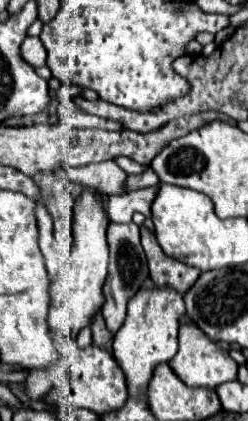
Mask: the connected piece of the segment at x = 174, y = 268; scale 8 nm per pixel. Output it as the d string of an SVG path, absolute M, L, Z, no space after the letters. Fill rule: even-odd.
M141 226L141 244L143 250L147 254L147 260L151 264L151 280L157 286L167 286L177 290L181 296L193 288L193 284L197 282L197 276L201 276L199 268L187 266L179 260L173 260L171 256L165 256L165 252L161 252L161 246L157 244L157 238L153 236L153 230Z

